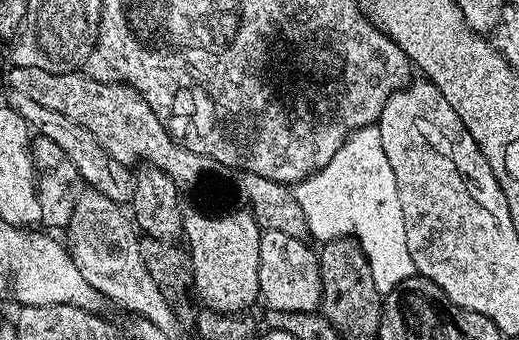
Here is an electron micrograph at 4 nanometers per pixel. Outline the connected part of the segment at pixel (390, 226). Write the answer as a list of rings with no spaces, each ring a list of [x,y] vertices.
[[[377,124],[355,129],[338,148],[336,155],[332,155],[324,167],[315,169],[310,176],[297,182],[292,192],[296,203],[300,203],[300,211],[304,211],[306,228],[311,238],[319,237],[319,242],[325,243],[335,237],[353,237],[358,242],[368,259],[368,267],[372,267],[372,283],[376,283],[378,293],[390,293],[397,285],[404,283],[404,279],[415,276],[412,255],[408,255],[408,239],[404,235],[404,211],[400,211],[396,175],[392,171],[392,163],[388,163],[388,155],[384,155],[384,143],[380,143]]]

